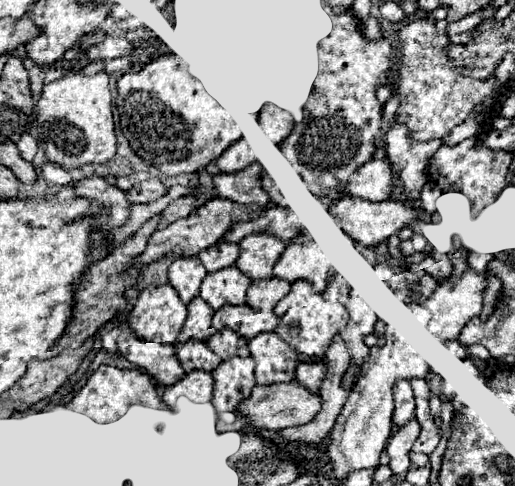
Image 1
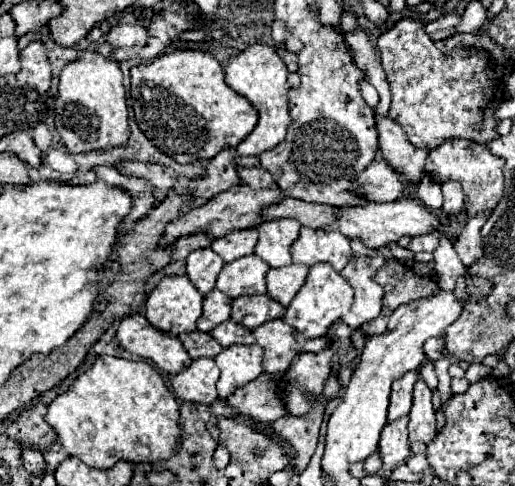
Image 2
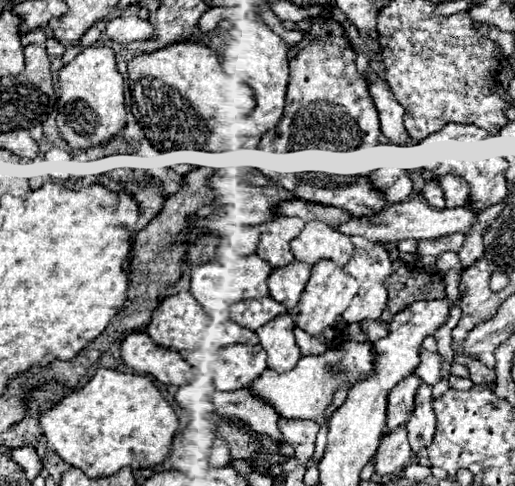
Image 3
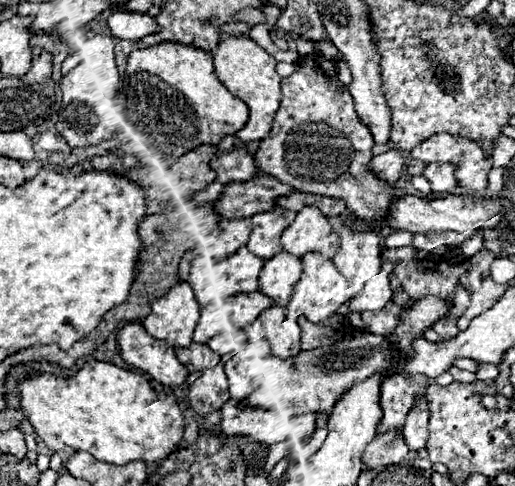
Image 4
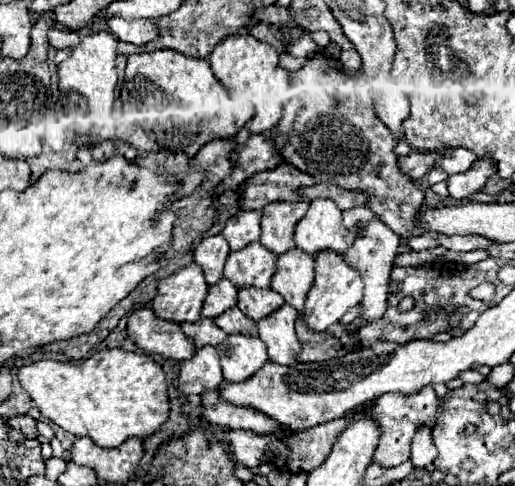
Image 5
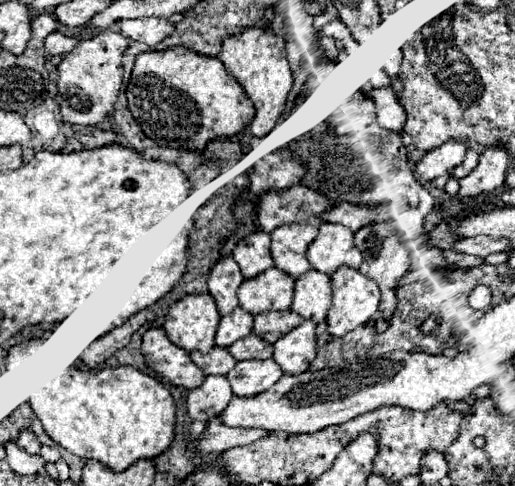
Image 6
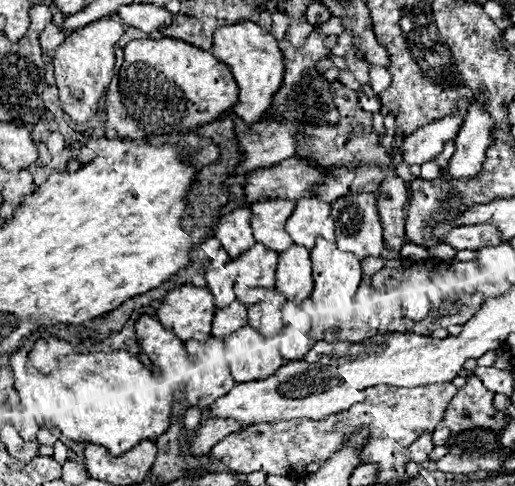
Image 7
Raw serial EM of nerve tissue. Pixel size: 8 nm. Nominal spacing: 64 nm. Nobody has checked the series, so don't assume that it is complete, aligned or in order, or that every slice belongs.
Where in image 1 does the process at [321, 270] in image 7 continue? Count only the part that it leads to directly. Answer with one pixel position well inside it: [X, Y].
[316, 316]

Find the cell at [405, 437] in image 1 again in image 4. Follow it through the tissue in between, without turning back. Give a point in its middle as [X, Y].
[389, 449]

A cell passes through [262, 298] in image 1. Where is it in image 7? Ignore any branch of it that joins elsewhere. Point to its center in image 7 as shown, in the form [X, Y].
[294, 277]

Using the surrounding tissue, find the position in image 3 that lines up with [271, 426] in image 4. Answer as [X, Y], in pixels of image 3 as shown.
[261, 421]

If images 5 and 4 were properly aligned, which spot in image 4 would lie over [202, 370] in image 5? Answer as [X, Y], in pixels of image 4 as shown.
[211, 388]

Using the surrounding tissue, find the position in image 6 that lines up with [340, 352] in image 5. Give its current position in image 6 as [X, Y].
[352, 360]

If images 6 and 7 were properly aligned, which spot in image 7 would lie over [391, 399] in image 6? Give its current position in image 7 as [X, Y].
[379, 376]

